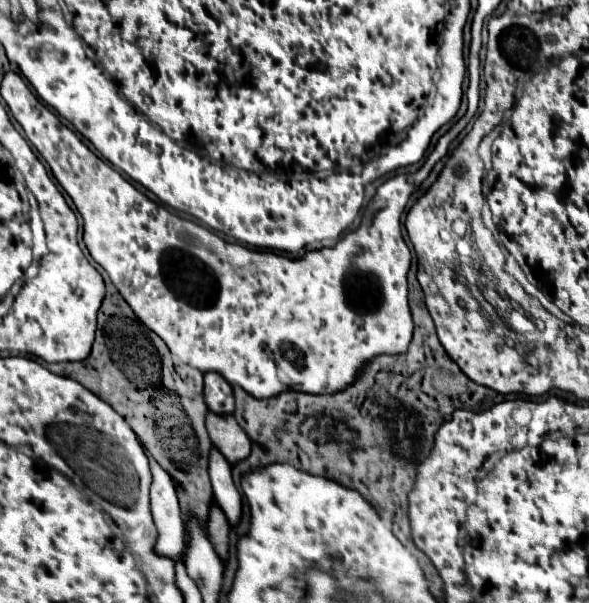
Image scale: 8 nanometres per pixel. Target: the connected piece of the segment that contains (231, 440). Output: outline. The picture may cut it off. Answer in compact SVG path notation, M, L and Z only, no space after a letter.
M207 413L207 431L209 437L221 455L235 465L237 461L243 461L251 453L251 441L245 435L245 431L237 425L235 417L217 417L213 413Z

